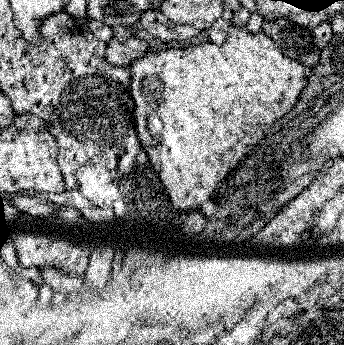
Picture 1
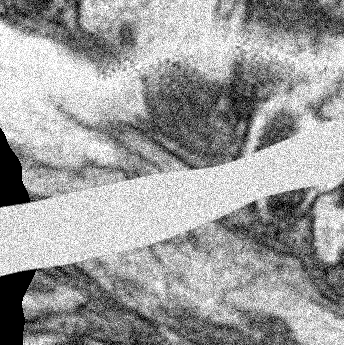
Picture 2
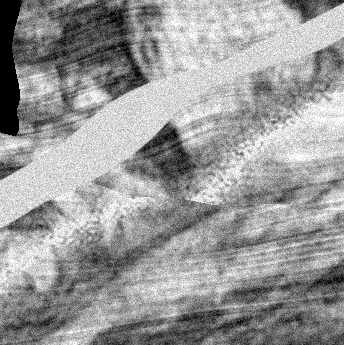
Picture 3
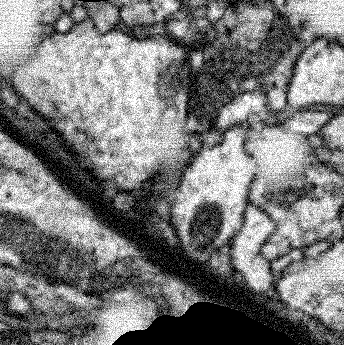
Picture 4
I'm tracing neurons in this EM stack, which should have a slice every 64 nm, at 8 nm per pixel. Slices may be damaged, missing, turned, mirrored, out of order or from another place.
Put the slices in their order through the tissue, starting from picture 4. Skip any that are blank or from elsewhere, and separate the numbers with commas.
4, 1, 3, 2

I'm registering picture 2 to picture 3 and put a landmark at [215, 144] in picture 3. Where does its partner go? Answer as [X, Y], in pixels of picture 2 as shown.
[197, 79]

